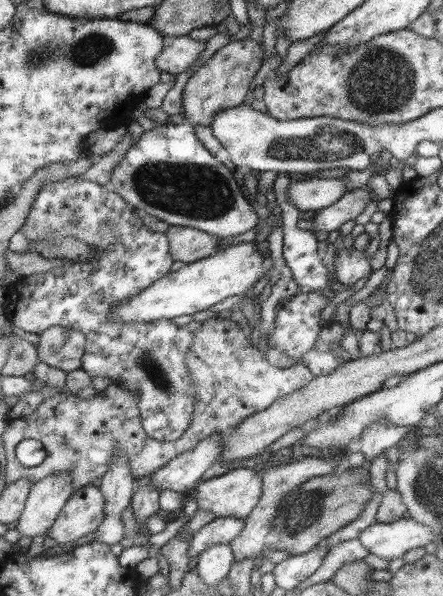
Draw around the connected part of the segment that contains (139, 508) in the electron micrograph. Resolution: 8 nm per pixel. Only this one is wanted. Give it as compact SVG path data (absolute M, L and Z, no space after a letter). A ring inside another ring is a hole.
M148 474L148 476L142 476L142 478L138 478L138 480L136 480L136 486L130 501L132 516L134 516L136 526L138 526L136 534L138 534L138 536L144 536L144 538L147 538L150 535L148 533L148 529L146 529L146 526L144 525L146 518L150 518L152 514L159 512L159 493L154 487L149 486L151 477L152 474Z

